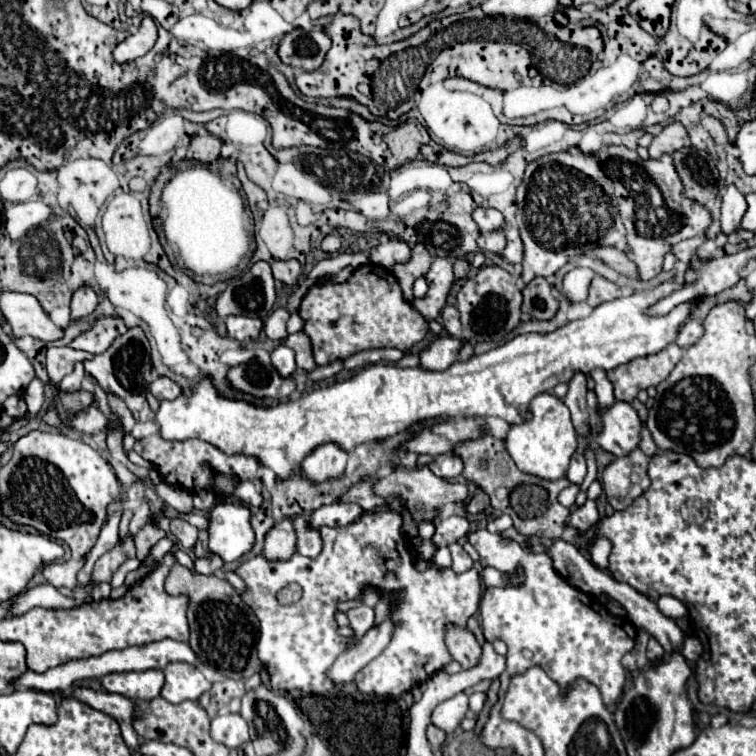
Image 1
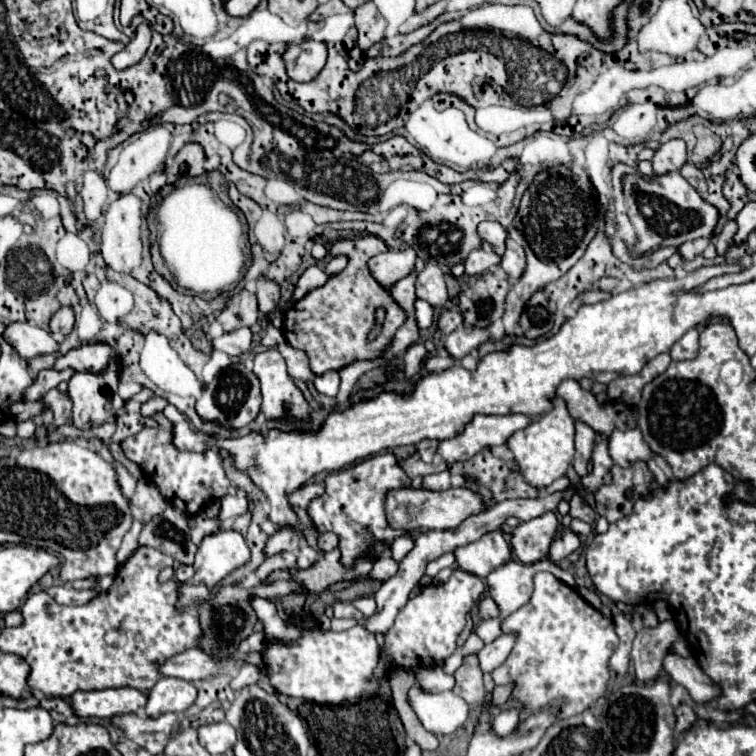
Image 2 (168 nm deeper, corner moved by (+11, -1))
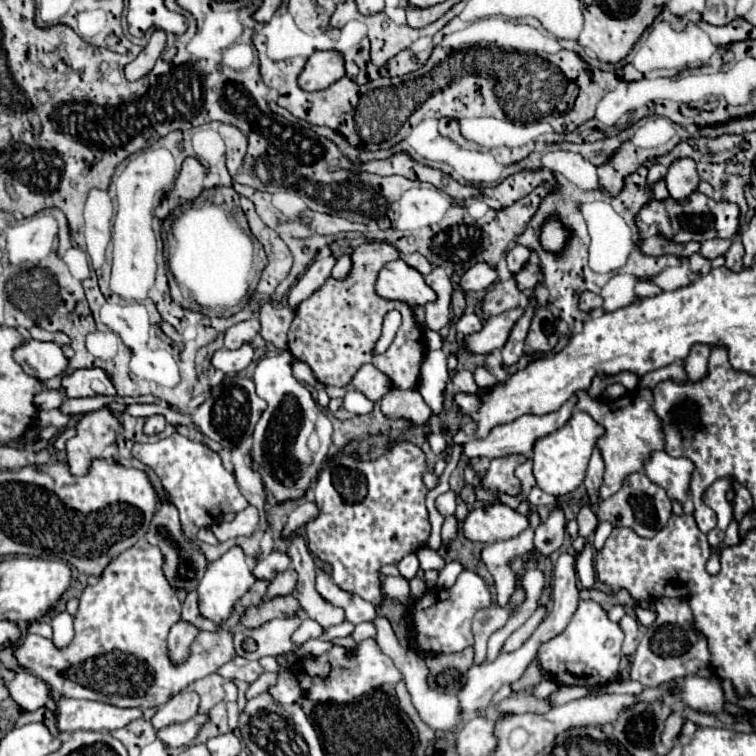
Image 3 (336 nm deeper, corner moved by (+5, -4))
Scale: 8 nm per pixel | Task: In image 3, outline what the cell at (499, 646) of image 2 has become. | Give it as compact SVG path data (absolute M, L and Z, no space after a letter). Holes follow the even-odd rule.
M538 605L538 609L532 613L532 617L520 627L520 629L516 629L510 637L508 637L508 641L506 641L506 645L504 645L504 653L510 653L510 651L516 651L532 633L534 633L534 629L540 625L540 621L544 619L544 615L546 615L546 607L544 605Z

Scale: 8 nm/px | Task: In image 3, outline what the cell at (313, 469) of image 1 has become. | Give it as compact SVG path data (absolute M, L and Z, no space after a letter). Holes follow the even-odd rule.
M306 501L302 505L298 505L290 515L288 515L288 521L284 525L284 531L282 531L282 539L290 539L290 535L294 535L300 527L304 527L308 521L316 519L318 517L318 505L312 503L312 501Z

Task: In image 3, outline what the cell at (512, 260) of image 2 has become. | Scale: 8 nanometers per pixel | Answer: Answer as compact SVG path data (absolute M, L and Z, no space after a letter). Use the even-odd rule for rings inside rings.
M530 261L520 273L514 275L514 279L520 291L534 291L534 287L540 285L540 267L534 261Z

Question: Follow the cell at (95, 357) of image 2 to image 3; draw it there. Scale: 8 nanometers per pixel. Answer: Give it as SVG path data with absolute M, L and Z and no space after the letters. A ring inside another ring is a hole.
M78 369L74 375L62 379L62 387L68 399L94 397L94 395L116 395L116 389L102 369Z

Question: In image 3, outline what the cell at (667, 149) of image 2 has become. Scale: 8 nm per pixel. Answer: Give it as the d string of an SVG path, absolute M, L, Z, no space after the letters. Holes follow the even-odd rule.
M678 159L672 163L666 175L666 187L672 199L678 199L678 203L686 203L690 195L698 189L700 175L696 171L696 163L692 159Z

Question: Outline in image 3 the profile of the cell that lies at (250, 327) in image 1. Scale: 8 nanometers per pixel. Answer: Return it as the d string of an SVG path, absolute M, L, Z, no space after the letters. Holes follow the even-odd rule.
M244 345L236 351L220 349L212 357L212 365L214 365L214 369L218 369L222 373L240 373L242 369L246 369L250 365L252 357L254 357L254 351L250 345Z

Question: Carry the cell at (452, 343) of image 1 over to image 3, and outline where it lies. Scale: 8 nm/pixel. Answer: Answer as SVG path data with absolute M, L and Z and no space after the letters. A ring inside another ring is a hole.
M522 307L504 311L502 315L490 317L484 321L482 331L466 337L466 349L472 353L492 353L494 349L502 349L514 323L522 317Z

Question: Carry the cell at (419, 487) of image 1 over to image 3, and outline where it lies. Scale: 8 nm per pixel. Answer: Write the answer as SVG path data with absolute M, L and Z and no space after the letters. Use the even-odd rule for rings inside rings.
M492 505L484 509L470 509L462 531L472 541L496 543L502 539L512 539L528 529L528 517L506 505Z

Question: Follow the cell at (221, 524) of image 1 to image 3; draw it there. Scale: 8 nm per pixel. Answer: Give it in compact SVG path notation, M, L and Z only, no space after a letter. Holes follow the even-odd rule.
M232 547L218 561L208 565L204 579L200 581L200 587L198 587L198 609L200 609L200 615L206 617L206 619L218 619L218 625L216 625L216 631L218 631L220 627L226 625L230 613L234 611L234 605L250 591L254 581L256 579L250 573L250 567L246 563L246 555L242 553L240 547Z

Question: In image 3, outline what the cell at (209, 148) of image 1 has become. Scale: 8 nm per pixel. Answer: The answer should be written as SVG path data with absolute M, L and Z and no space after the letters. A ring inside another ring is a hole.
M186 157L182 163L182 171L176 179L176 187L174 187L174 197L178 197L180 203L192 201L200 195L202 181L206 177L206 169L202 167L202 163L194 157Z

